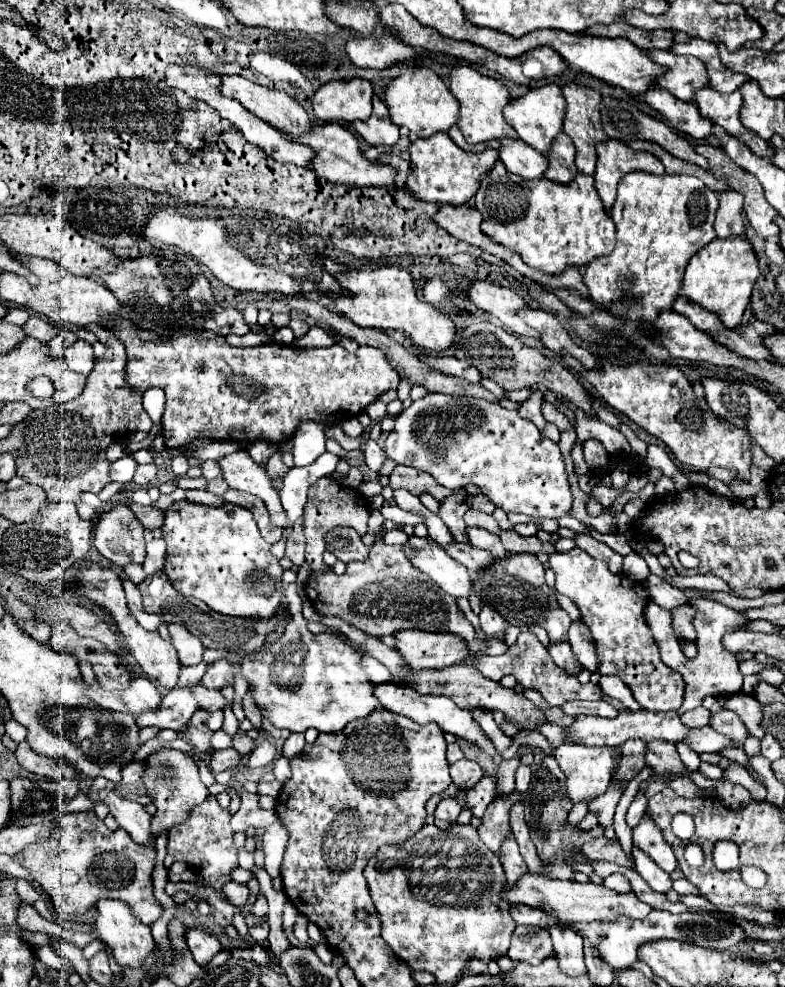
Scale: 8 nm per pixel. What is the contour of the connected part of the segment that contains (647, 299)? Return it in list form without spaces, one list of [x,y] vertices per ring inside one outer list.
[[[632,171],[618,183],[618,197],[610,209],[610,217],[616,225],[616,247],[610,255],[602,255],[584,267],[584,285],[590,297],[606,305],[614,315],[624,315],[632,321],[652,321],[664,309],[672,309],[674,299],[680,295],[682,275],[690,255],[700,247],[716,239],[714,215],[718,209],[718,197],[698,177],[688,175],[652,175],[646,171]]]

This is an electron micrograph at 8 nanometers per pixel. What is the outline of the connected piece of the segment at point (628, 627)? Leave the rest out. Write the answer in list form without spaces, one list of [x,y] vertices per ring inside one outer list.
[[[574,547],[568,553],[552,553],[550,569],[555,573],[555,589],[570,597],[580,613],[582,623],[590,627],[596,643],[596,673],[616,675],[632,691],[634,699],[648,711],[678,711],[684,695],[684,679],[662,663],[652,633],[644,621],[648,593],[642,583],[626,575],[612,575],[606,563],[596,561],[586,551]]]

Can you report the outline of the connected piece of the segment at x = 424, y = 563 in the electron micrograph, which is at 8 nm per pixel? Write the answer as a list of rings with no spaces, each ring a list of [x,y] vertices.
[[[424,547],[408,553],[412,567],[428,575],[442,591],[454,597],[470,595],[470,575],[464,565],[454,561],[442,547]]]

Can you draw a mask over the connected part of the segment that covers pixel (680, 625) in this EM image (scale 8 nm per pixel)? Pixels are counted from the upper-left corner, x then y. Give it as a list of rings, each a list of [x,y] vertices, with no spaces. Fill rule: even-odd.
[[[682,605],[682,607],[678,607],[678,609],[672,611],[672,624],[678,640],[685,640],[687,642],[696,641],[692,617],[694,617],[694,609],[688,607],[688,605]]]

